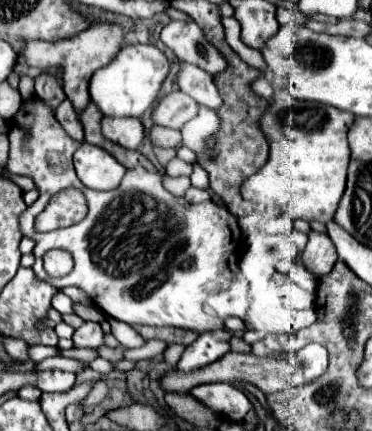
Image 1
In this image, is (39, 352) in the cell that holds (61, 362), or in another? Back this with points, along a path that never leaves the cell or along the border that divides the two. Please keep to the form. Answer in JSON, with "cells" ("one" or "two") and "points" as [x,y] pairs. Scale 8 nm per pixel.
{"cells":"two","points":[[36,363],[39,363],[40,361],[47,359],[48,357],[55,357],[58,355]]}

